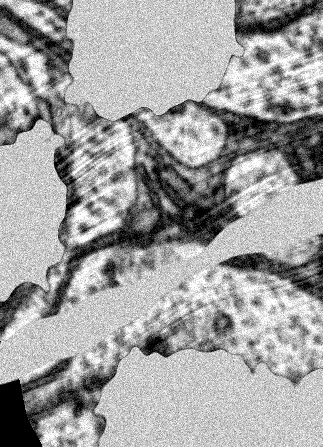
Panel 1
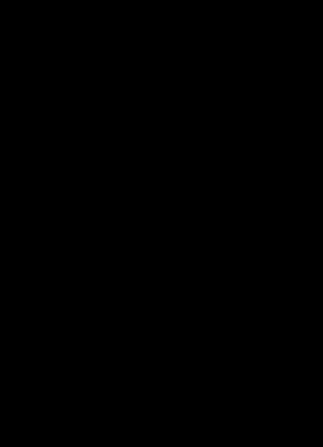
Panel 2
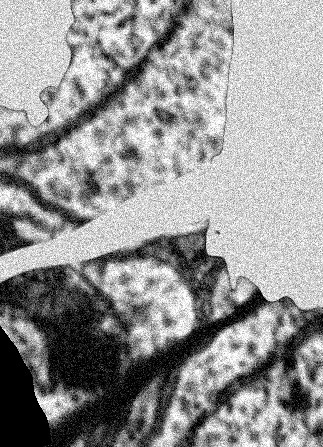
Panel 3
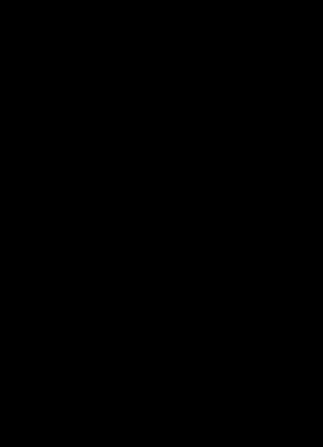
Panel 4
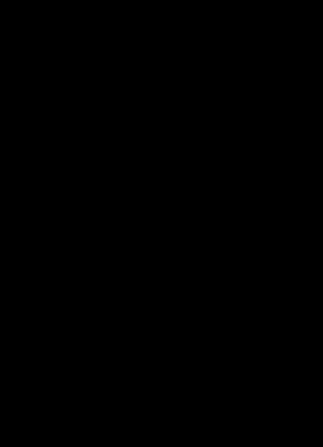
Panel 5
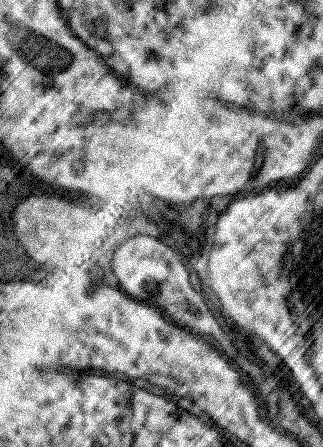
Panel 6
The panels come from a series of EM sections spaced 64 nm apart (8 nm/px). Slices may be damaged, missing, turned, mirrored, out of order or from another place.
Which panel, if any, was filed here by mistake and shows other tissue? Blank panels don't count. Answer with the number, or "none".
none

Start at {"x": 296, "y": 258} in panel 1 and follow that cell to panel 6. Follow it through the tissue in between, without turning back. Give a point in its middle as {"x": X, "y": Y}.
{"x": 55, "y": 233}

